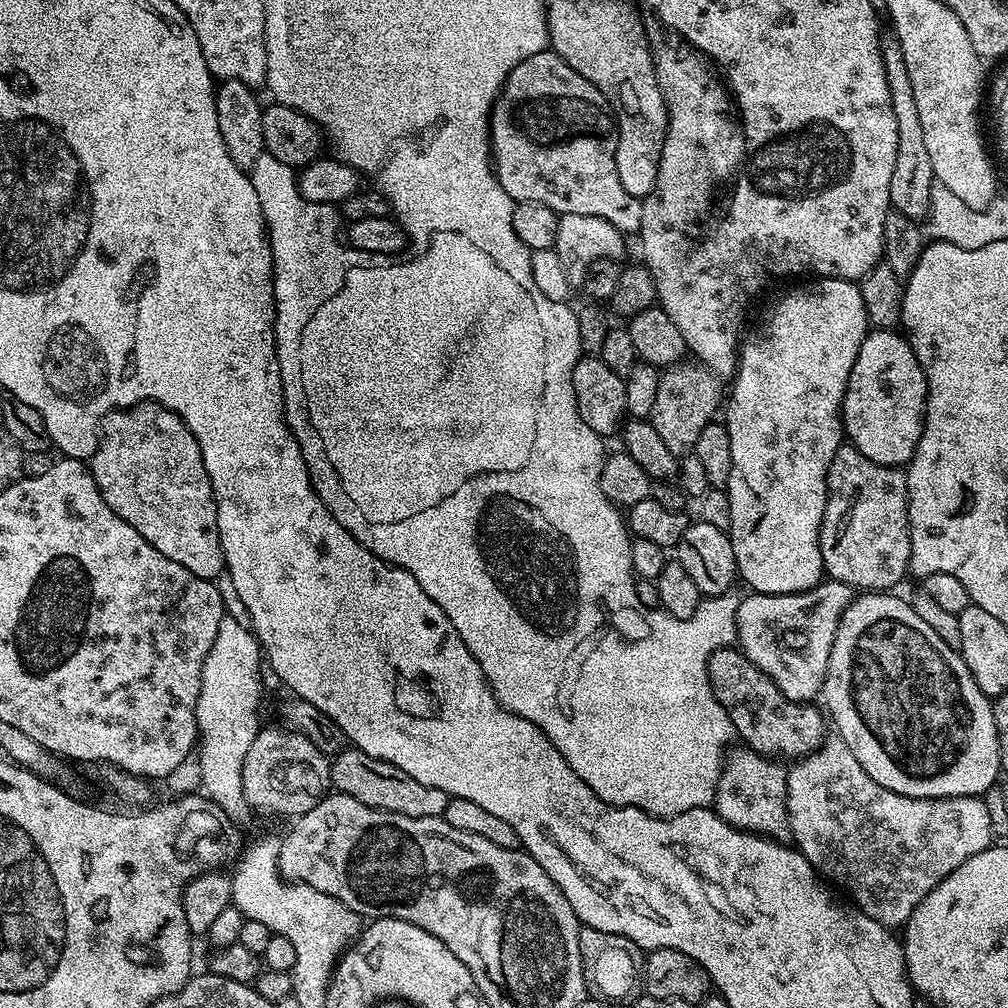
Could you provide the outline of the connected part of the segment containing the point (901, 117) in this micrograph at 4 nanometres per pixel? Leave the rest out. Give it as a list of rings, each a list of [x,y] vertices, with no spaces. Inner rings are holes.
[[[884,34],[880,38],[882,62],[886,70],[886,82],[890,86],[890,106],[894,106],[894,122],[898,122],[898,158],[894,158],[894,174],[890,177],[890,205],[895,211],[917,222],[928,215],[930,194],[936,180],[930,166],[930,154],[922,138],[922,122],[918,119],[918,102],[914,102],[914,86],[910,86],[910,74],[906,70],[906,58],[895,35]]]

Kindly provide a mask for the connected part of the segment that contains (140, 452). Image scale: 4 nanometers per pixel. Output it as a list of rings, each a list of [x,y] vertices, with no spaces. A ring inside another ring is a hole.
[[[143,400],[141,404],[118,408],[105,416],[99,434],[100,441],[91,458],[90,471],[106,506],[110,506],[118,518],[134,526],[154,550],[186,566],[190,574],[215,581],[225,571],[224,551],[216,525],[216,500],[212,497],[212,483],[202,462],[202,450],[182,418],[153,400]]]

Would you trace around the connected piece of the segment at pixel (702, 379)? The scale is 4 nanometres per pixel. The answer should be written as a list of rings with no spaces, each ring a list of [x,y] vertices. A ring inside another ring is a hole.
[[[681,362],[661,371],[658,382],[658,395],[654,397],[654,410],[650,422],[658,430],[658,438],[666,442],[666,450],[677,454],[688,454],[698,442],[698,434],[717,419],[716,411],[721,411],[721,377],[705,368],[699,362]]]

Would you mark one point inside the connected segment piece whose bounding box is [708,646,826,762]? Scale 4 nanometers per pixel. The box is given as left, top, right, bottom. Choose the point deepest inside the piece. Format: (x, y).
(771, 724)

